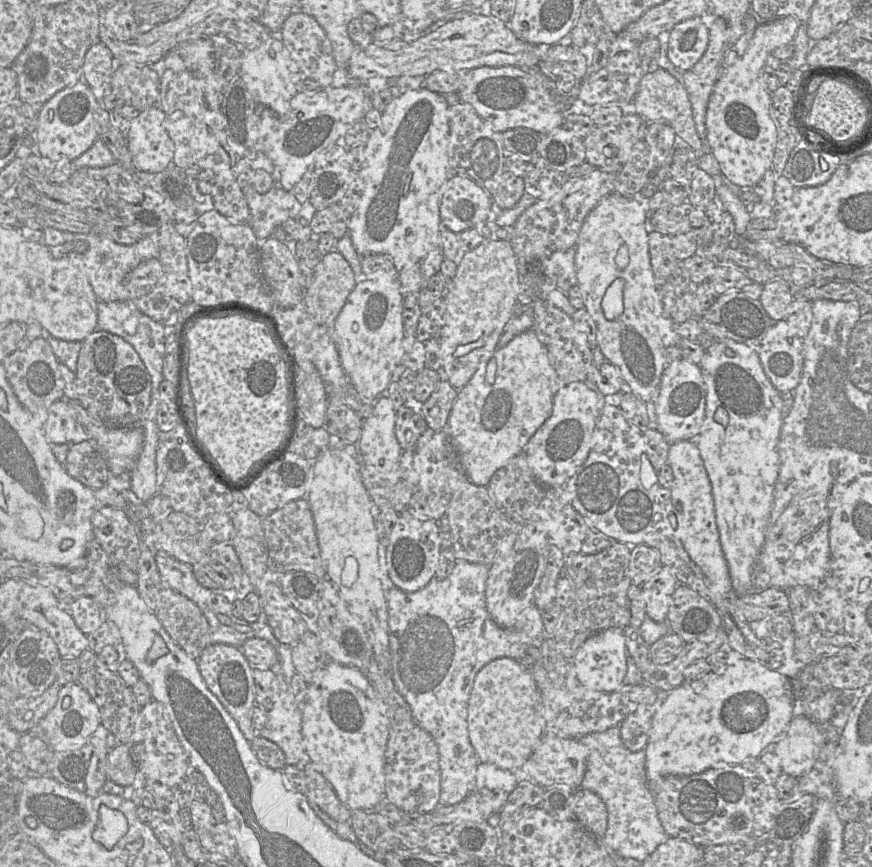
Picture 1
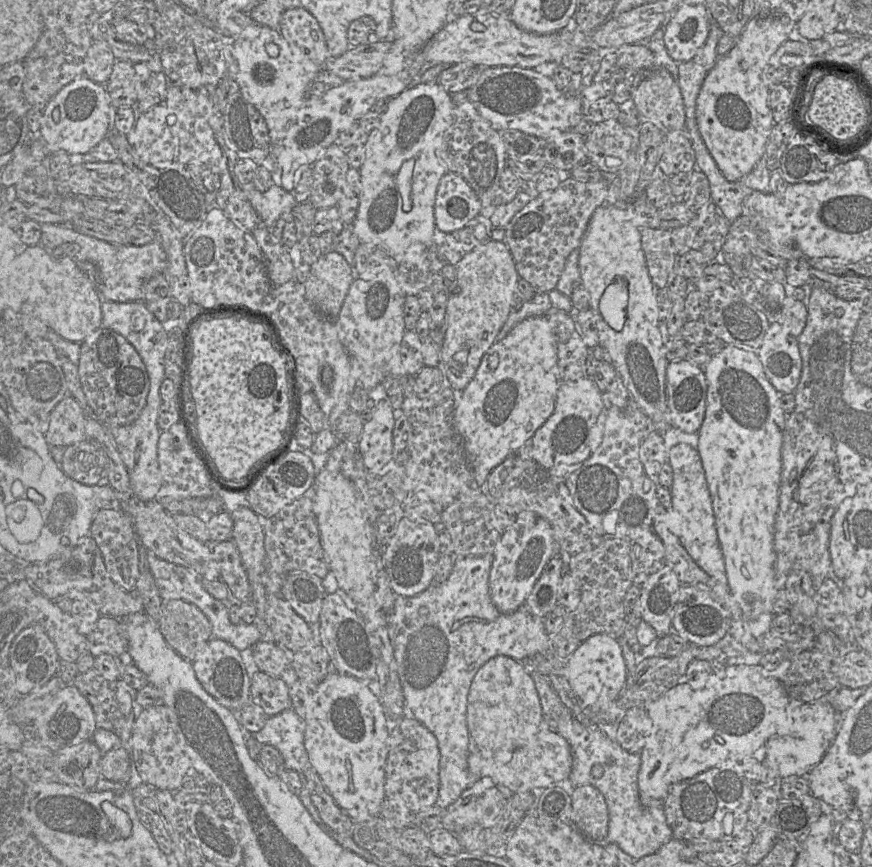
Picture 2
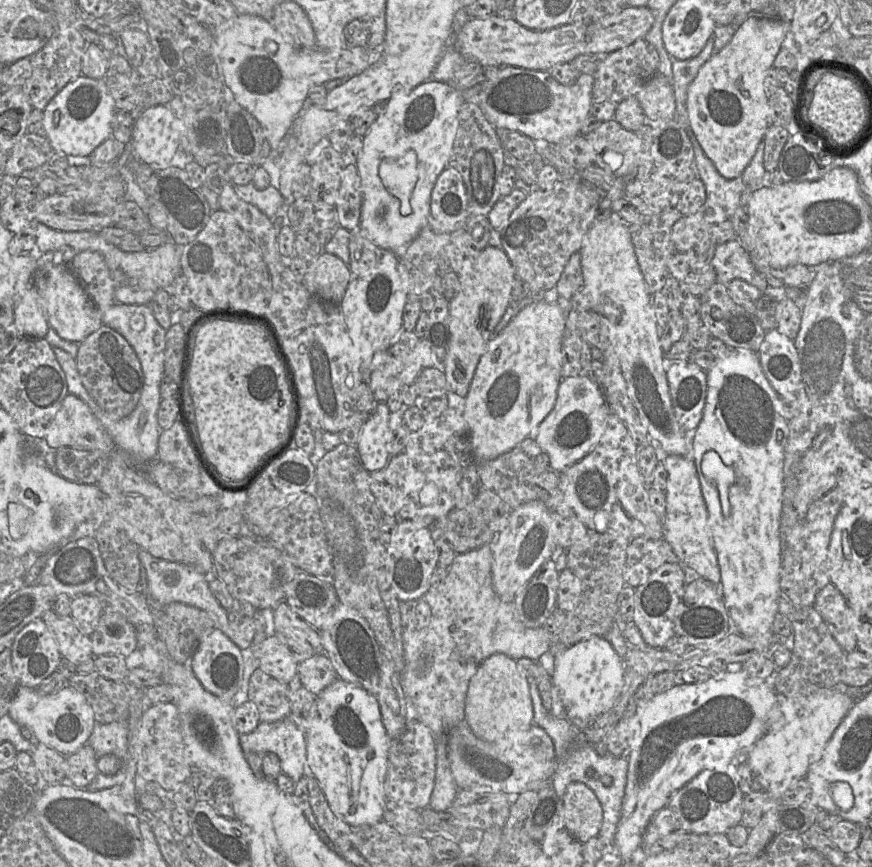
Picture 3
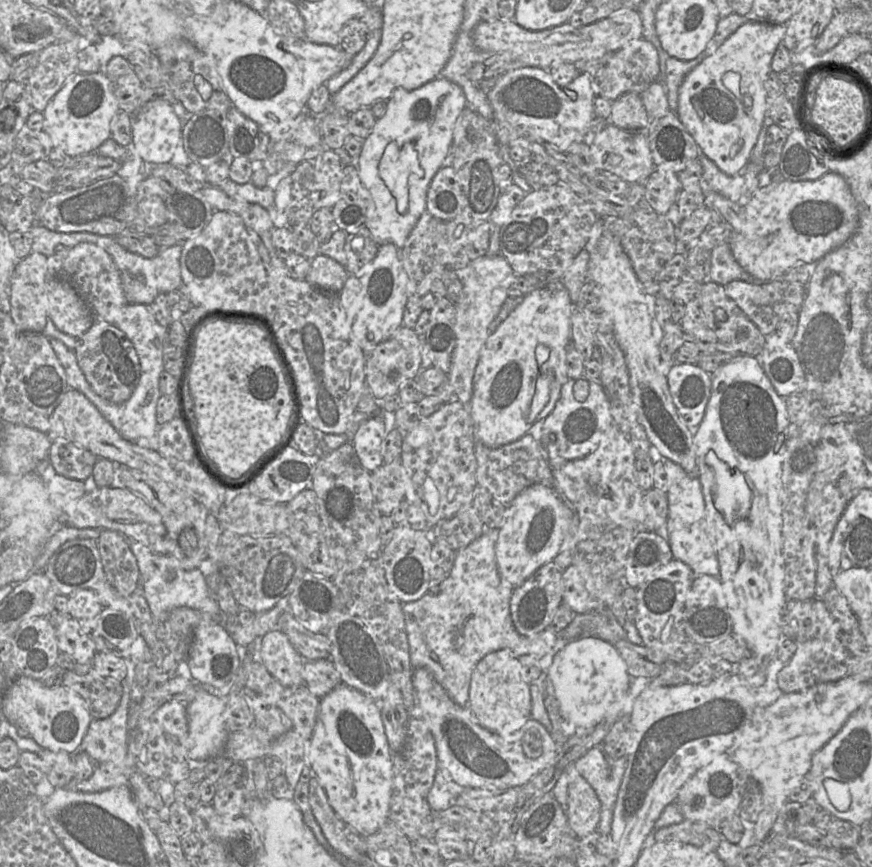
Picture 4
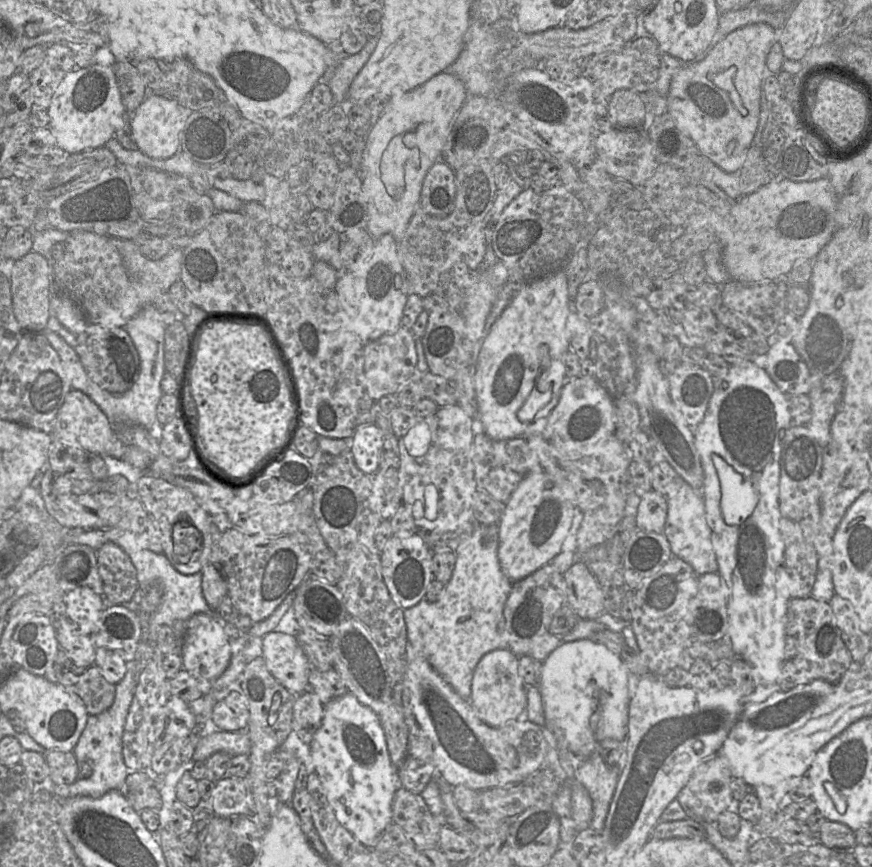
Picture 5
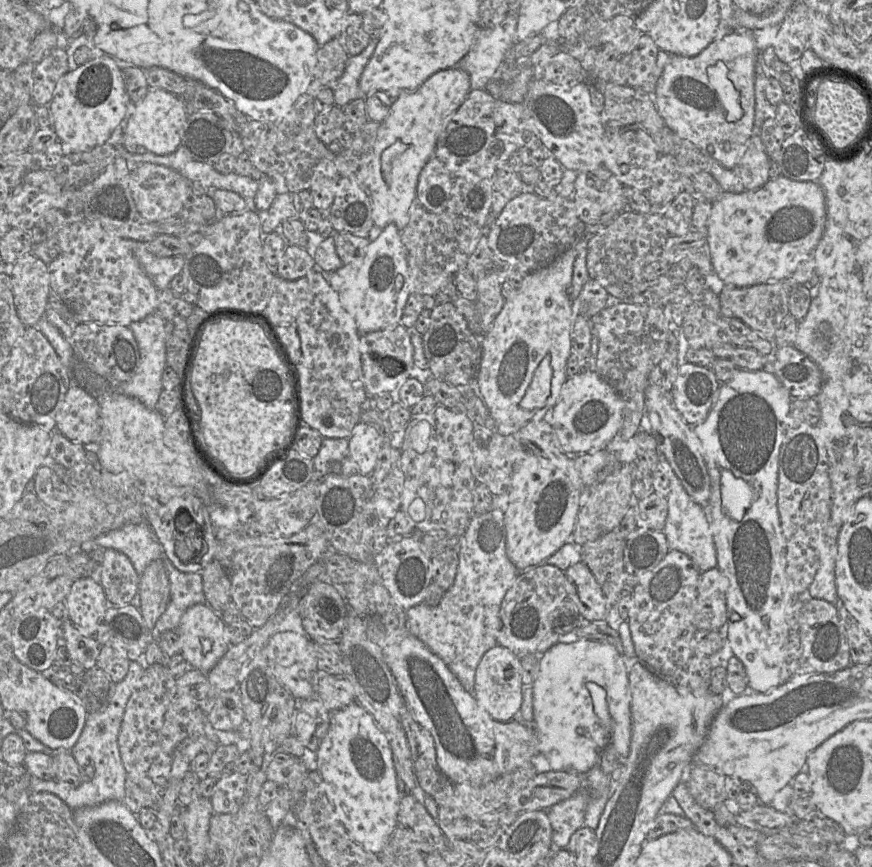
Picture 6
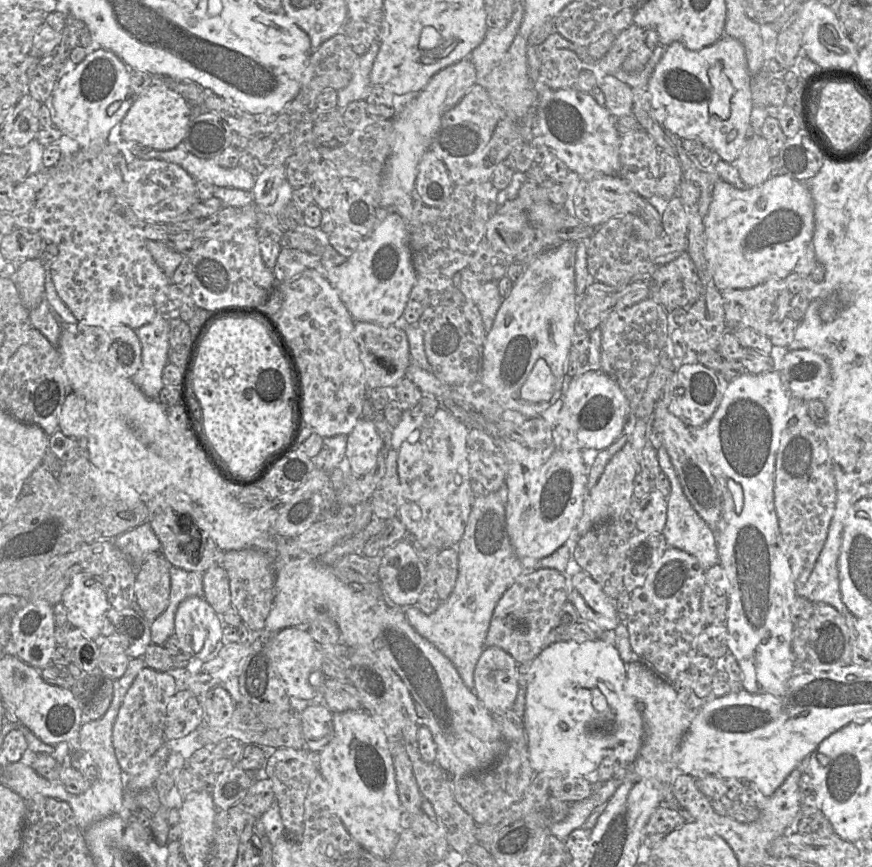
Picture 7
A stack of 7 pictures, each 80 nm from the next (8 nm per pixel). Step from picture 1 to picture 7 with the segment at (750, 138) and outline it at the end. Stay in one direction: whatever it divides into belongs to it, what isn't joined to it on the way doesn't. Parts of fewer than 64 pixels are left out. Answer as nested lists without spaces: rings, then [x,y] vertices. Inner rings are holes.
[[[723,36],[716,43],[698,51],[688,50],[679,42],[665,48],[648,82],[647,90],[656,117],[680,139],[699,139],[720,160],[735,164],[751,135],[751,112],[754,107],[751,94],[751,75],[744,46],[734,38]]]

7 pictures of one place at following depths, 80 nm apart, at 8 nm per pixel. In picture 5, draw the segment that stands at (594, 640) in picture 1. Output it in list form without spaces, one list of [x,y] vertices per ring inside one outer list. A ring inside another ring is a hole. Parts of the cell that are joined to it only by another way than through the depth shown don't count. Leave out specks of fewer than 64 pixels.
[[[584,638],[575,640],[572,642],[561,643],[542,663],[541,675],[538,681],[538,689],[542,697],[545,725],[544,727],[554,736],[556,740],[556,746],[559,739],[564,739],[567,743],[568,749],[577,757],[582,760],[589,758],[595,753],[601,754],[601,744],[605,740],[625,740],[628,732],[628,720],[629,720],[629,705],[631,697],[629,697],[628,690],[628,676],[629,670],[623,660],[616,655],[607,646],[590,638]]]

